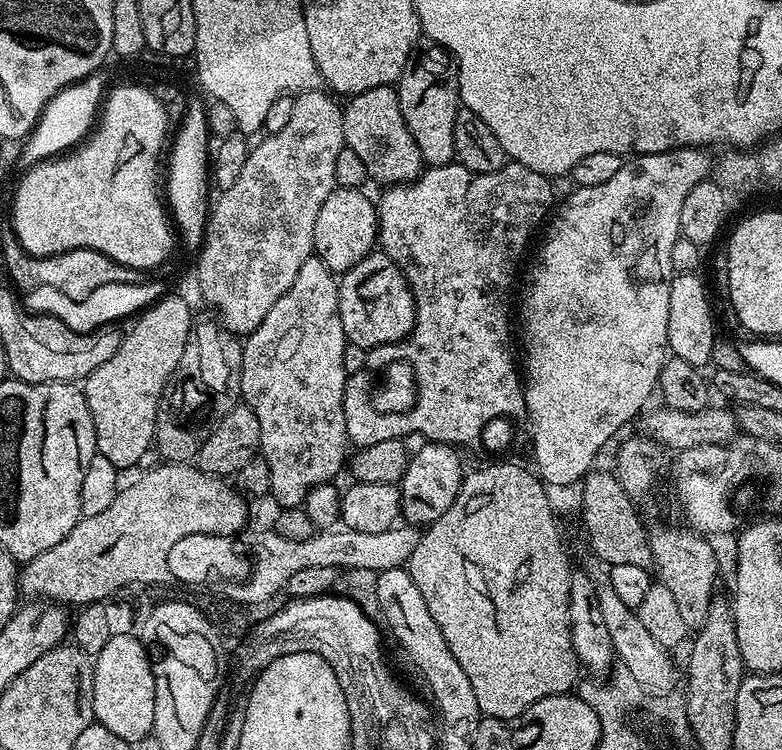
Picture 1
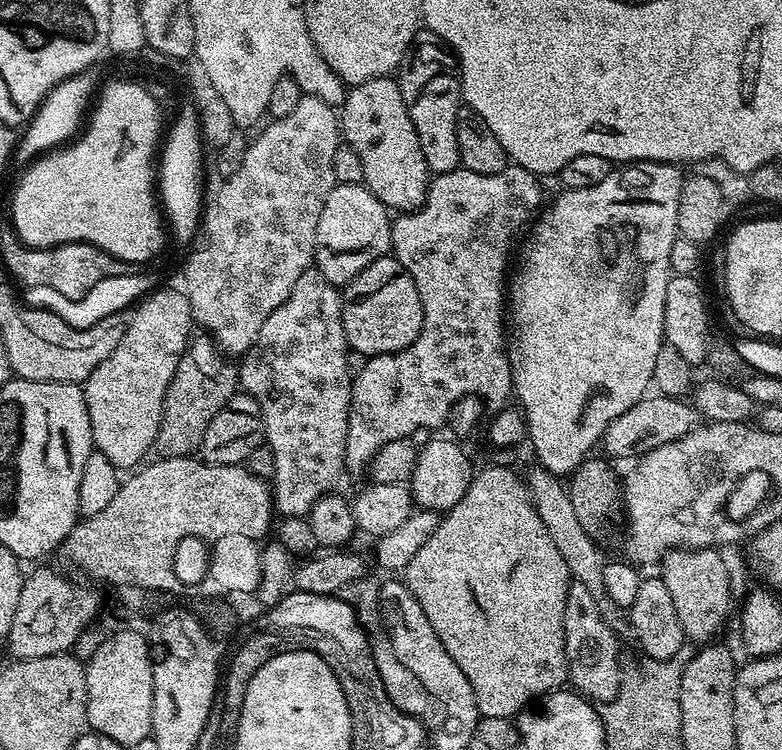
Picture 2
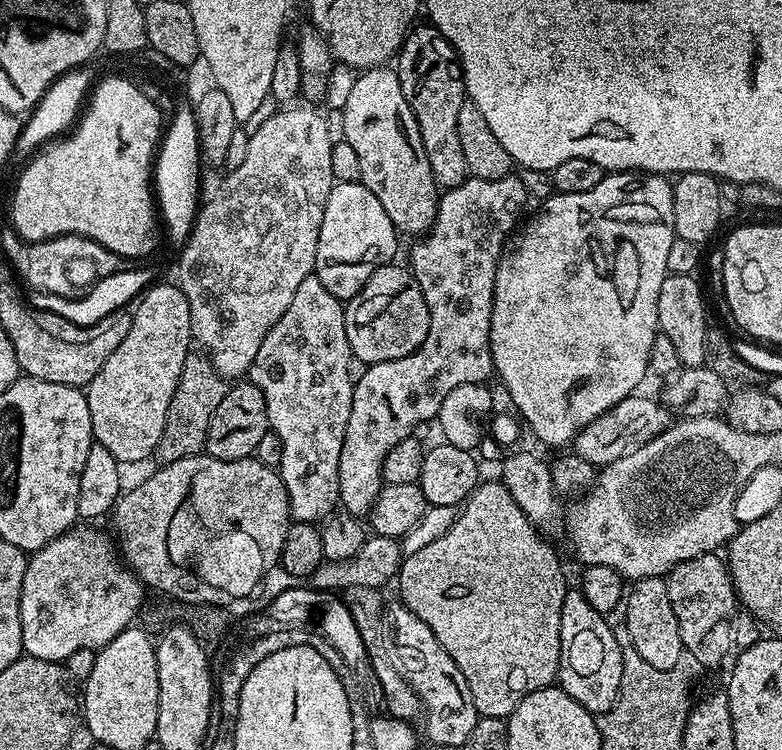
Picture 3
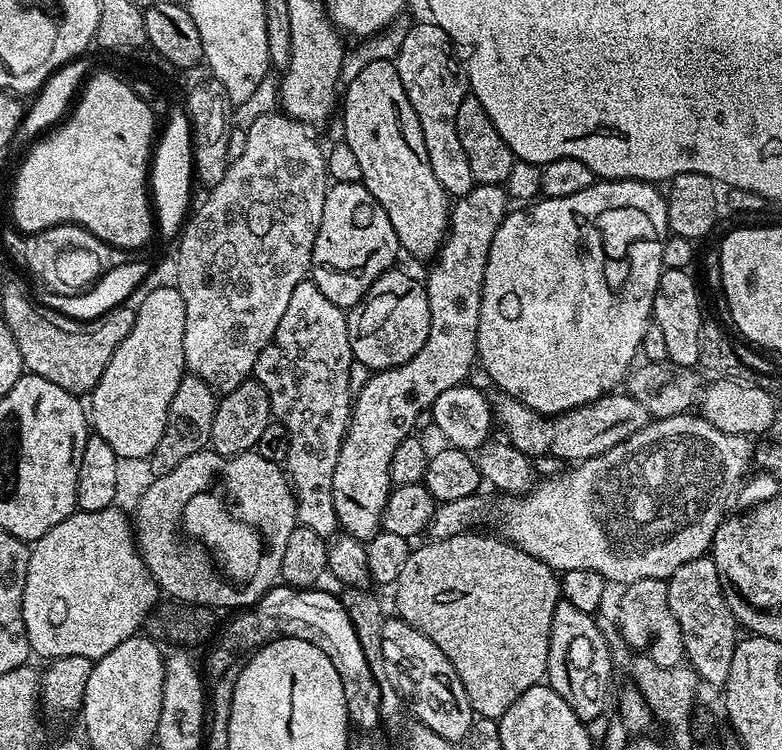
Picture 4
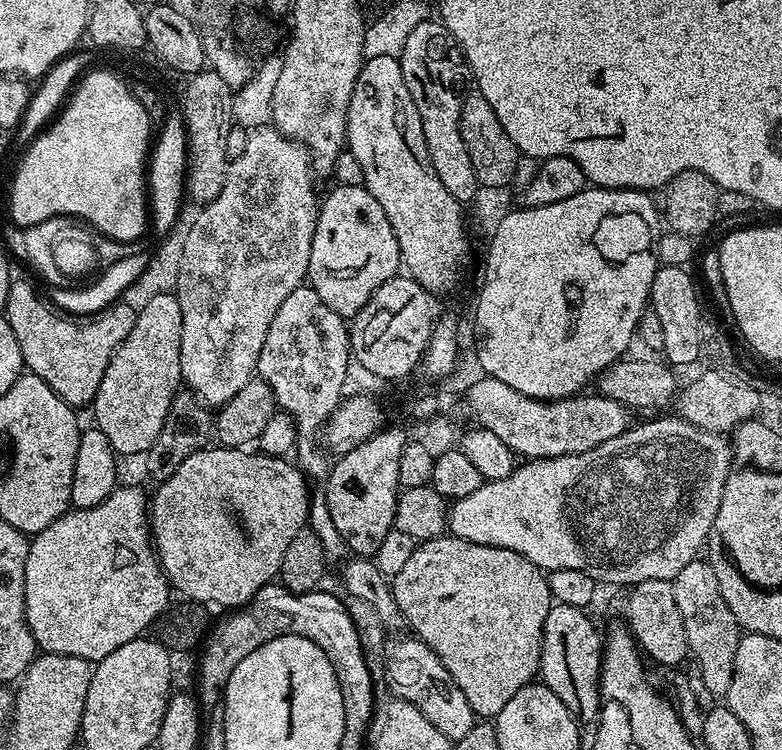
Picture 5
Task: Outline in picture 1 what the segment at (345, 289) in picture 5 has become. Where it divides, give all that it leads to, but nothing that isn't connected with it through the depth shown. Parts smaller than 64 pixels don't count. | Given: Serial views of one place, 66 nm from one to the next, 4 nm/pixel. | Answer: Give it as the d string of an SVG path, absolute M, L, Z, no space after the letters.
M337 188L322 202L318 218L314 218L314 242L312 251L331 272L348 272L362 258L373 252L378 244L378 208L368 196L358 188Z

